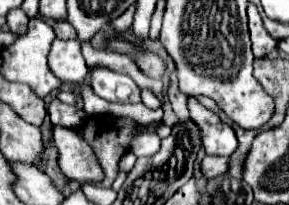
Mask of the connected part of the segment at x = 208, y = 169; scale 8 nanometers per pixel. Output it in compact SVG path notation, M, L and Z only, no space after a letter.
M205 156L201 162L201 170L207 178L215 178L225 174L229 168L229 158L225 156Z

